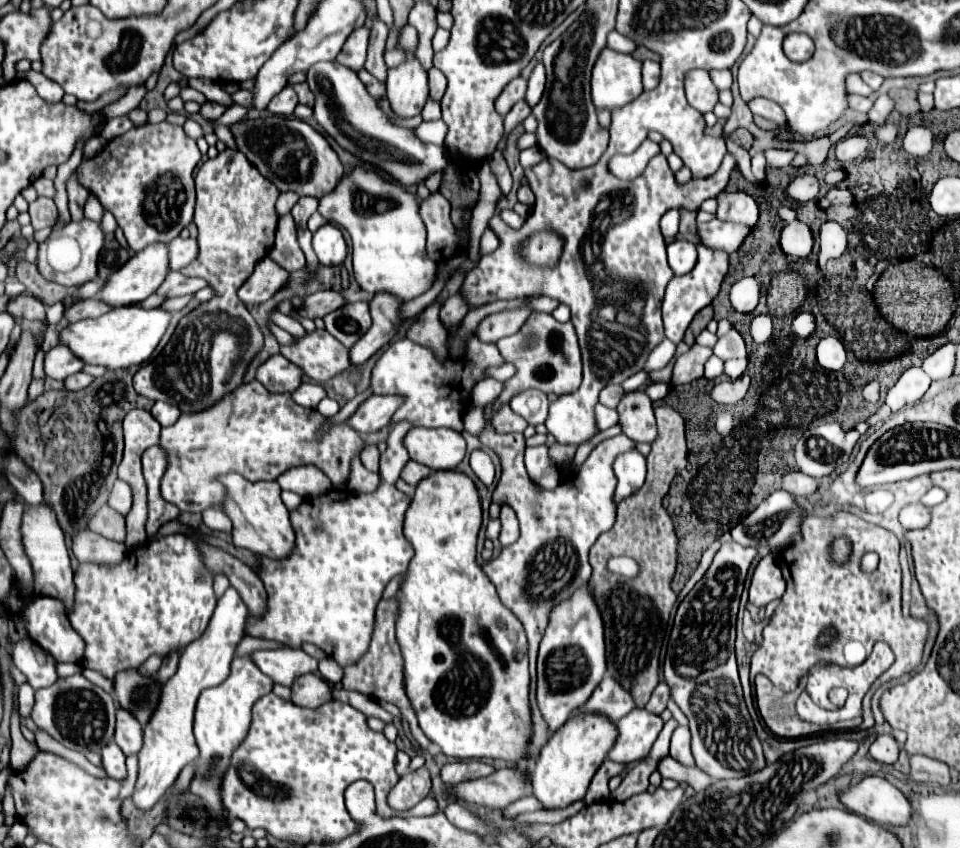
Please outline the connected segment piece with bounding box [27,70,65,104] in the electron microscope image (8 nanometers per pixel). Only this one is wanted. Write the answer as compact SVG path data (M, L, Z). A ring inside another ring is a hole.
M29 70L27 76L29 76L29 82L35 86L37 94L39 94L43 100L47 100L49 104L57 104L57 102L63 98L63 94L65 94L63 88L61 88L59 84L55 84L53 80L45 78L41 72Z

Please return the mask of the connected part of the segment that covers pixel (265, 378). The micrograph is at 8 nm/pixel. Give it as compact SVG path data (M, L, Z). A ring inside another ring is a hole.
M281 354L267 358L255 372L255 378L271 392L295 392L301 384L301 376L303 370Z

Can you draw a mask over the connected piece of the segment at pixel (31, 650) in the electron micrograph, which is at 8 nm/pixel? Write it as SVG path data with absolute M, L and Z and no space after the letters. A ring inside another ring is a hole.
M19 640L13 648L15 666L27 676L33 690L51 686L57 680L55 660L43 652L33 640Z

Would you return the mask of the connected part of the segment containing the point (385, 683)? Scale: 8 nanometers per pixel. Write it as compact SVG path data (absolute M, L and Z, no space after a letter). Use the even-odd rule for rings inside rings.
M381 600L379 606L377 606L377 612L375 612L375 630L373 630L373 638L371 638L371 646L367 650L367 654L351 664L351 666L345 666L345 676L343 676L343 688L345 690L357 690L361 694L367 694L375 700L387 700L391 704L395 704L399 710L401 710L401 718L405 718L409 722L409 728L411 728L411 734L413 738L419 742L421 748L425 748L425 742L427 736L421 732L419 724L417 724L417 718L415 718L415 712L405 696L405 688L403 688L403 668L401 668L401 652L399 652L399 646L397 646L397 640L395 640L395 614L397 614L397 600Z

